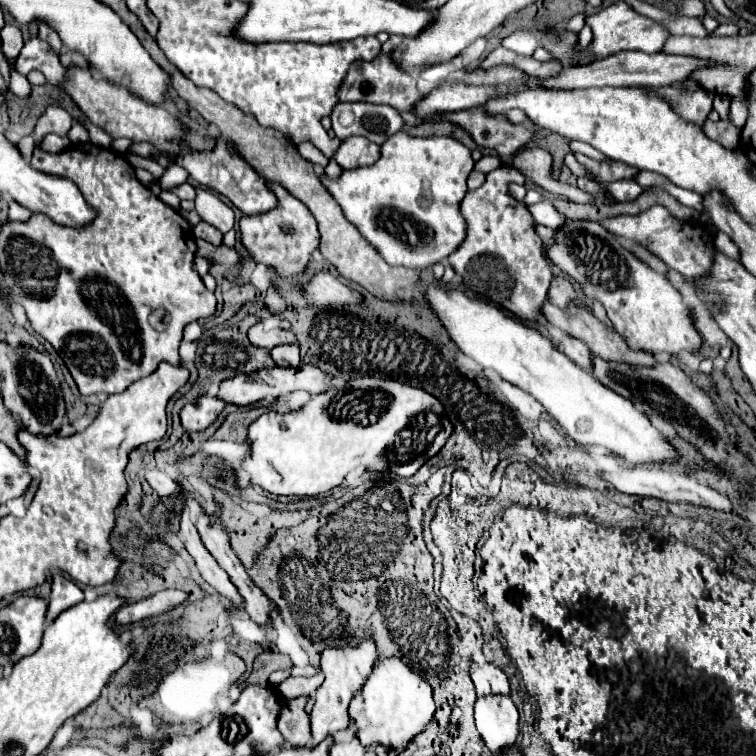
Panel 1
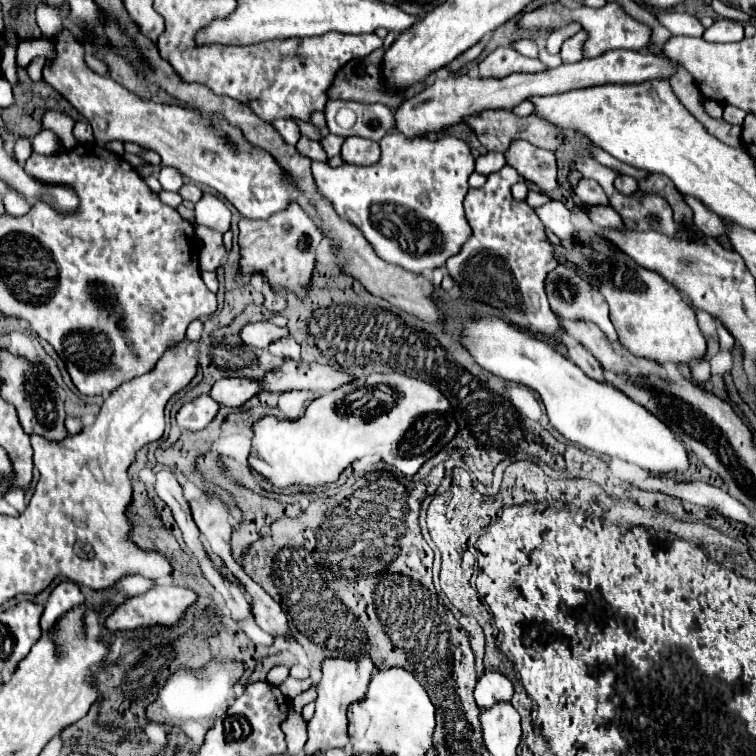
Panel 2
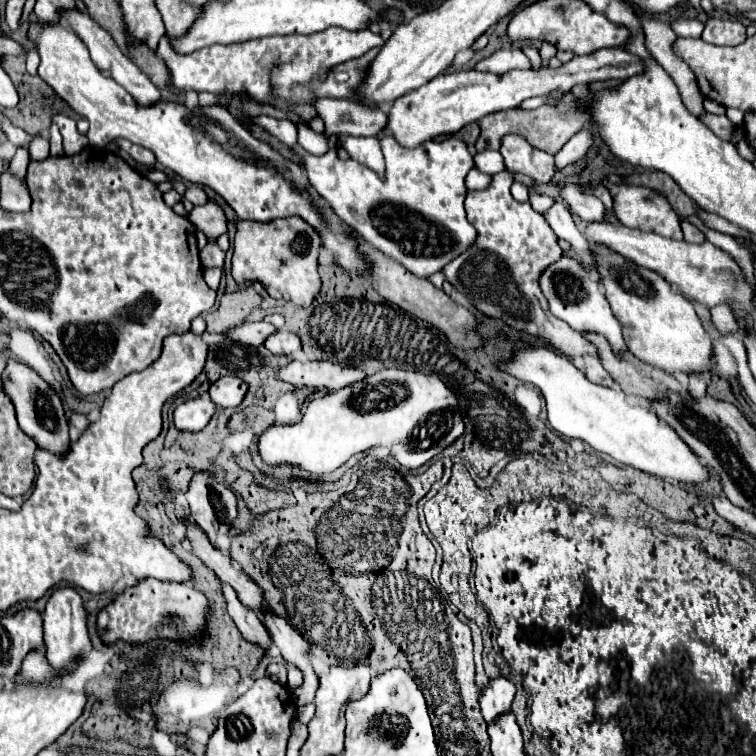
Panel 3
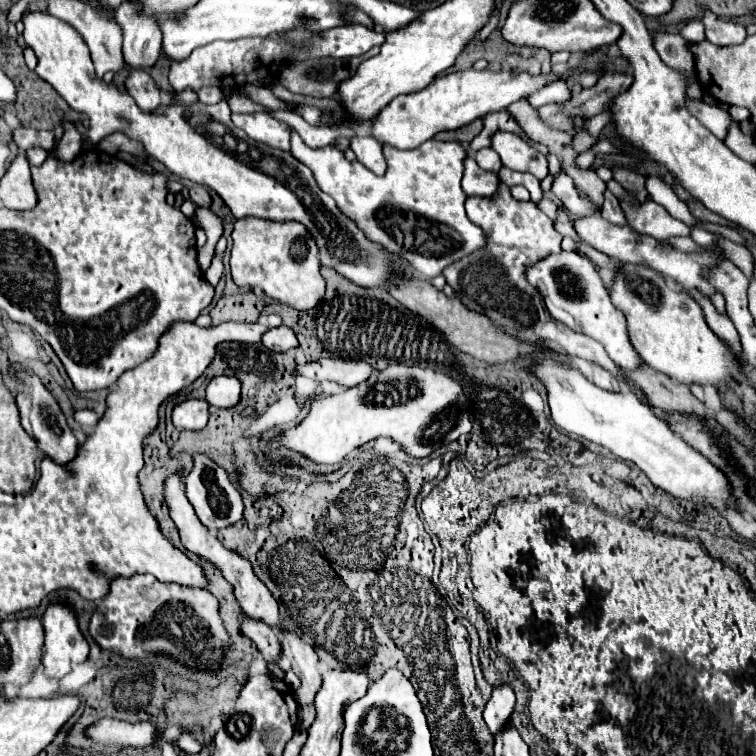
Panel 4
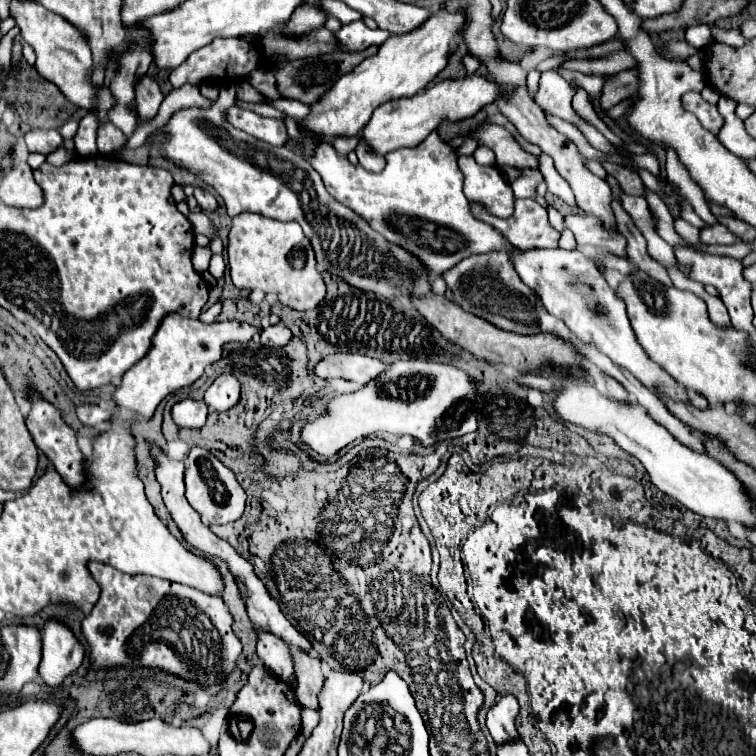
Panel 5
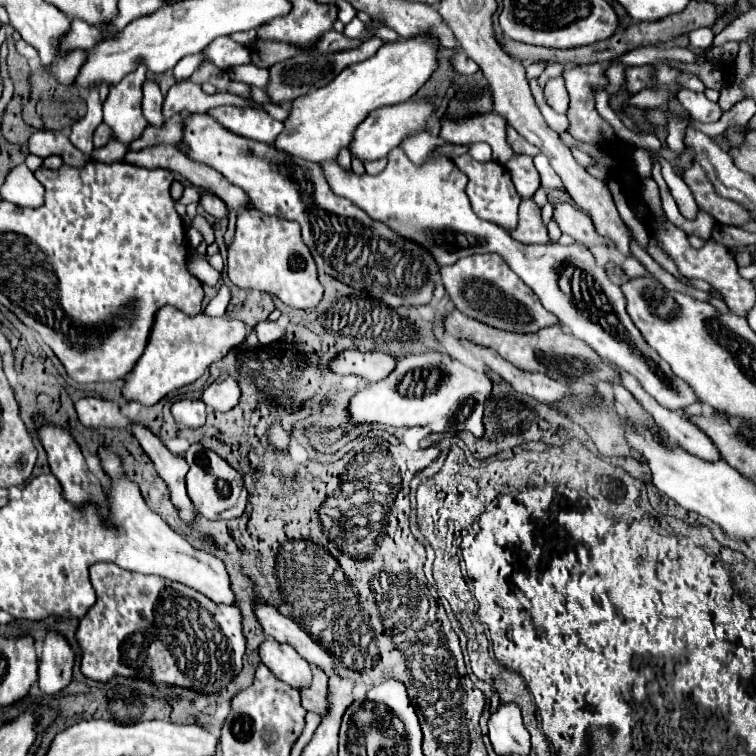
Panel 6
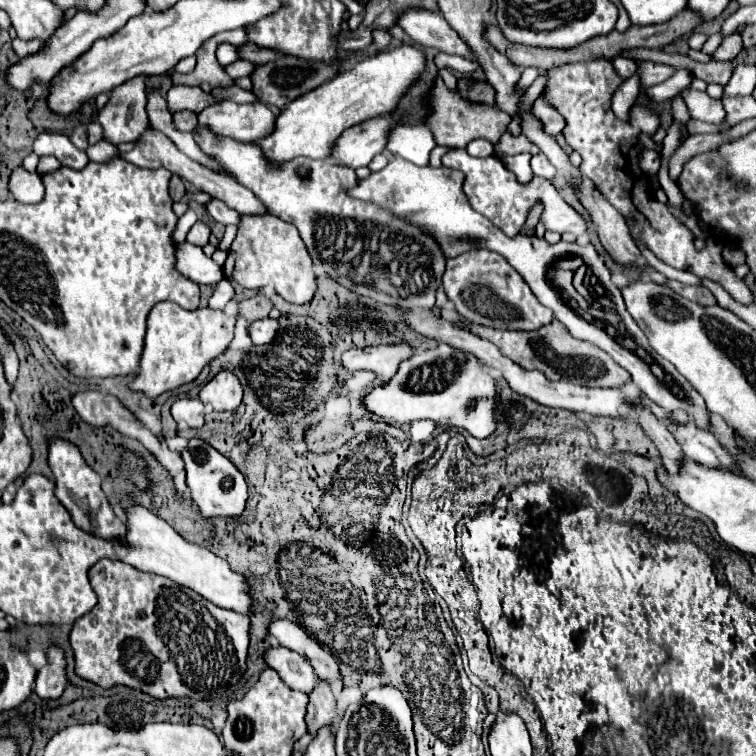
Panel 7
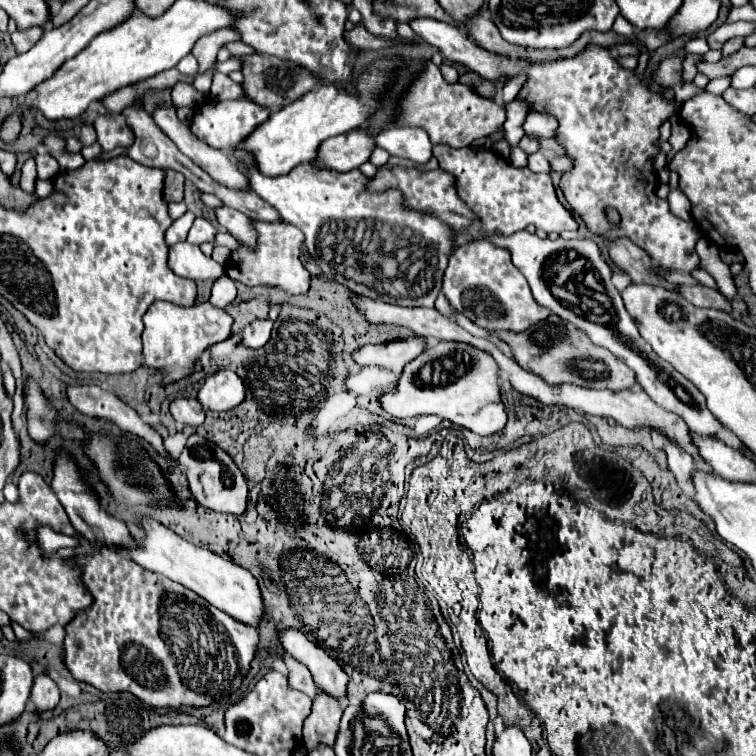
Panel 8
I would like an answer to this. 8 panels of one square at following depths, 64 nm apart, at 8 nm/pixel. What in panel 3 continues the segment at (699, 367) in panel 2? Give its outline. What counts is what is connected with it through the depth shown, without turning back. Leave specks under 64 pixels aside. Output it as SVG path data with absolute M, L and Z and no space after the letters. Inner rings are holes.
M711 372L691 373L689 375L689 390L693 396L702 398L706 395L706 384L708 384L708 379L711 379L711 376Z

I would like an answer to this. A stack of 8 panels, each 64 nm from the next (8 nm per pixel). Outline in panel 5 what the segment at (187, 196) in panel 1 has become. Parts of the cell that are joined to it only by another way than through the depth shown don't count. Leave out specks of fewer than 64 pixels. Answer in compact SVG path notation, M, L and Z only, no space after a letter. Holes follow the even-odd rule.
M196 188L196 190L194 190L194 198L196 198L196 202L200 204L200 208L202 208L204 212L216 210L216 198L214 198L210 192L206 192L206 190L202 190L202 188Z

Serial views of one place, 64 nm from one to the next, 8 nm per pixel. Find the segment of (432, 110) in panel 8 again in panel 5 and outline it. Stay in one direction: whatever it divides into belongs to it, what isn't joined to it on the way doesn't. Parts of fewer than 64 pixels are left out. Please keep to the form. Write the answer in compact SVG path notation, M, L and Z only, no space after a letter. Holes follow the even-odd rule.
M484 122L474 134L472 138L478 138L482 144L486 144L494 154L496 154L496 162L498 166L510 166L510 168L532 168L538 170L538 158L528 154L516 140L514 136L496 126L496 124L488 124Z

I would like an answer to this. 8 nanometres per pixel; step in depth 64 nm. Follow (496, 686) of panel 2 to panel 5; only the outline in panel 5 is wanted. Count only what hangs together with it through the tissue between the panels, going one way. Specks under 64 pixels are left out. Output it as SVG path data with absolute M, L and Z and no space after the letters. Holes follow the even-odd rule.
M512 694L498 696L494 706L486 714L486 726L496 744L500 744L500 740L512 740L512 736L520 738L514 726L516 716L518 716L518 700Z

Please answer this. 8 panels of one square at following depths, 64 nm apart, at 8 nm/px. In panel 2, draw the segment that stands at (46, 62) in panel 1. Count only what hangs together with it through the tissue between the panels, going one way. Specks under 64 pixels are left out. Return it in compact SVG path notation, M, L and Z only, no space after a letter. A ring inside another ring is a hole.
M46 38L22 40L18 46L18 66L26 70L34 58L42 58L50 62L54 58L54 44Z

